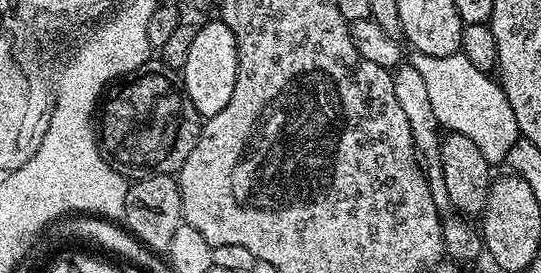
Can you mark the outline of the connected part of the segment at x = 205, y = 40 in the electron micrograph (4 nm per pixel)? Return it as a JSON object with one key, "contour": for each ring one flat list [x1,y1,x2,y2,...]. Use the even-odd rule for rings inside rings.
{"contour":[[219,18,209,20,198,27,194,34,194,41,187,53,187,60,183,69,185,89,195,106,195,110,203,118,219,114,231,93,235,90,237,77,237,43,235,34]]}

